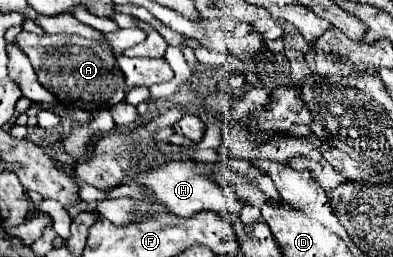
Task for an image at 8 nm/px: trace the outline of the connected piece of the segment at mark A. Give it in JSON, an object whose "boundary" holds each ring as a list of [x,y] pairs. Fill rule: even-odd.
{"boundary":[[[21,30],[17,34],[17,46],[27,54],[31,60],[39,82],[53,92],[53,96],[73,108],[81,110],[105,110],[119,102],[125,102],[125,76],[117,66],[115,56],[107,52],[107,48],[99,48],[93,40],[81,36],[37,36],[31,32]]]}

